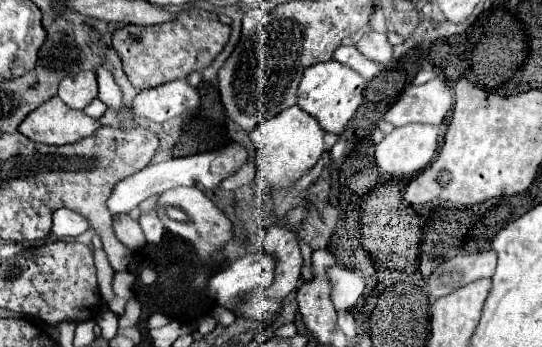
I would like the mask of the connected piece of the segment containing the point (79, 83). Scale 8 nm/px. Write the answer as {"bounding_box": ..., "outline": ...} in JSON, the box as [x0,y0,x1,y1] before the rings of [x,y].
{"bounding_box":[58,72,98,110],"outline":[[[78,72],[78,76],[68,76],[60,82],[60,88],[58,88],[58,98],[74,110],[84,110],[96,98],[96,94],[98,94],[98,82],[94,72]]]}

